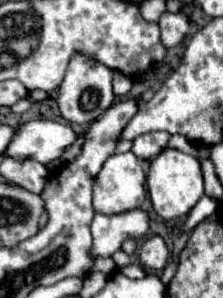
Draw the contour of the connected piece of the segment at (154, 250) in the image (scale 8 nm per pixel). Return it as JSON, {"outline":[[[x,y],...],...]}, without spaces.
{"outline":[[[152,236],[142,244],[140,262],[148,270],[162,270],[168,260],[168,248],[160,236]]]}

